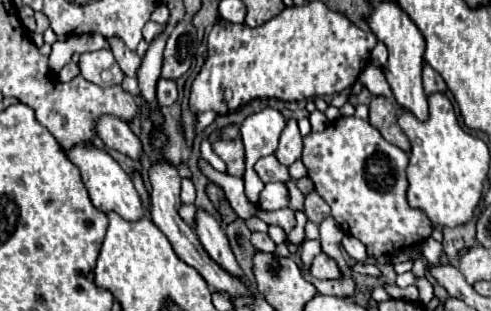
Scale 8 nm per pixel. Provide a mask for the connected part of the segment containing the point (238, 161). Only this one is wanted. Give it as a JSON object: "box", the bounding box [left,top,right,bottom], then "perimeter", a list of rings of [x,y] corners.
{"box":[213,138,245,178],"perimeter":[[[219,138],[213,142],[213,152],[227,164],[227,174],[243,178],[245,172],[245,150],[241,138],[225,140]]]}

